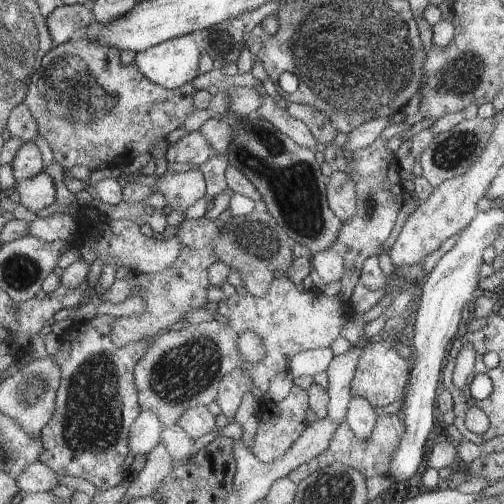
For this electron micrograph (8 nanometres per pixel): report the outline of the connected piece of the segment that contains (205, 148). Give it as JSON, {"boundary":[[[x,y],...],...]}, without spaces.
{"boundary":[[[193,131],[187,133],[176,143],[169,143],[166,152],[166,162],[201,165],[216,154],[218,153],[215,151],[215,148],[208,143],[208,139],[203,137],[200,131]]]}

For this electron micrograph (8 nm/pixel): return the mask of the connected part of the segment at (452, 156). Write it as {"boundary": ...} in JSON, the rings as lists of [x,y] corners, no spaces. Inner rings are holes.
{"boundary":[[[478,115],[470,119],[462,119],[454,128],[437,134],[432,144],[420,155],[422,174],[436,188],[445,180],[457,177],[474,164],[488,144],[490,135],[496,126],[494,116],[481,118]]]}

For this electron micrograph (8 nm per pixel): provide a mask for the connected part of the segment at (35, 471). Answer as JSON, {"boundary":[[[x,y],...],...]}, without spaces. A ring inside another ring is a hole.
{"boundary":[[[40,460],[30,465],[17,478],[17,485],[27,493],[51,491],[60,486],[61,476]]]}

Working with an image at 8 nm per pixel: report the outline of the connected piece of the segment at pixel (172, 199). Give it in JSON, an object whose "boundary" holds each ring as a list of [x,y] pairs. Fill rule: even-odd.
{"boundary":[[[190,169],[185,172],[165,172],[161,177],[155,176],[158,179],[156,188],[153,192],[161,192],[166,198],[166,206],[172,206],[173,210],[185,211],[188,206],[192,206],[197,200],[200,200],[207,194],[207,181],[200,169]]]}

